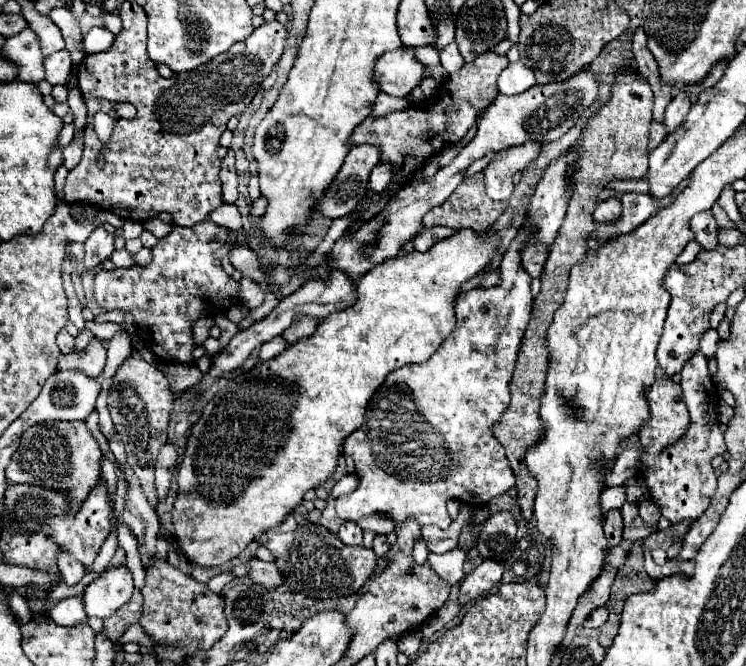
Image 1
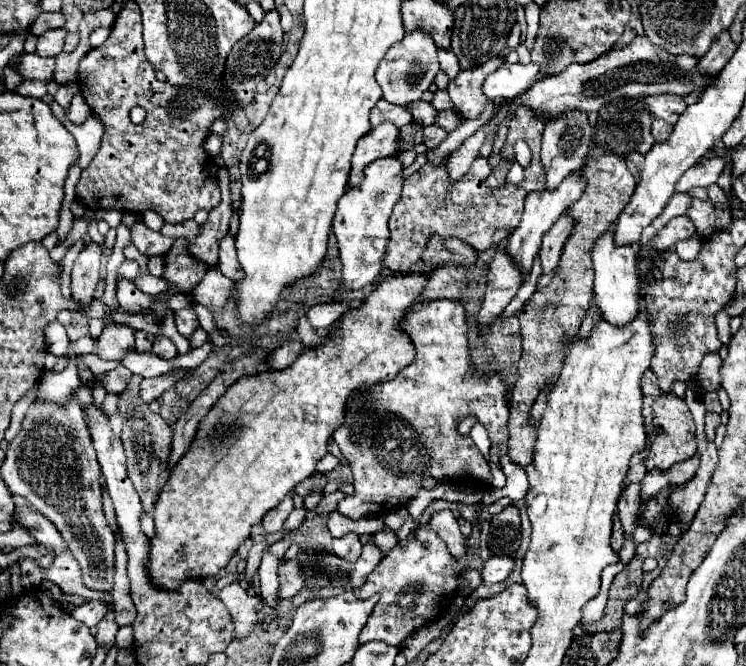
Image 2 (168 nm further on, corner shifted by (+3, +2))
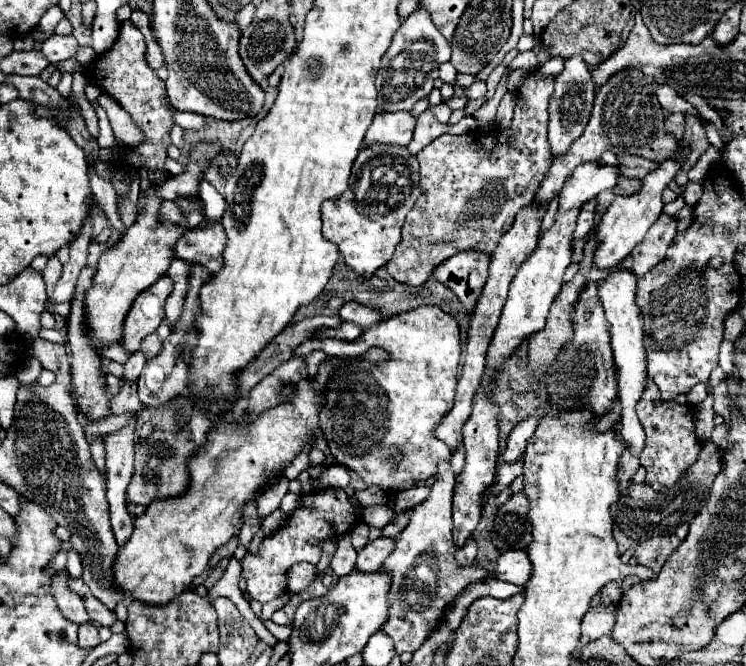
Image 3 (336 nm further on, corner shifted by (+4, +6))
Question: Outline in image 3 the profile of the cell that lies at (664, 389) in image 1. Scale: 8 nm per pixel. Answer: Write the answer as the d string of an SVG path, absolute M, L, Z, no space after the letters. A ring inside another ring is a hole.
M648 401L646 409L644 403L636 405L636 415L646 433L646 447L640 453L640 465L646 469L646 485L654 491L670 489L682 473L698 459L702 445L694 433L694 411L690 405L678 405L676 401ZM644 413L660 413L660 417L644 417Z

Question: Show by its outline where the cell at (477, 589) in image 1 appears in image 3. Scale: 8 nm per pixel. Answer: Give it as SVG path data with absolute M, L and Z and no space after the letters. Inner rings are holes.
M506 551L498 557L498 565L494 569L500 581L514 583L514 585L526 585L532 575L532 563L528 559L526 551Z

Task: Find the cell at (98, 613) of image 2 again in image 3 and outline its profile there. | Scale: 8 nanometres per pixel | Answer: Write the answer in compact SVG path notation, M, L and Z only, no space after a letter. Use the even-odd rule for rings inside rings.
M92 623L80 625L80 629L78 629L78 647L82 647L82 649L94 649L96 645L100 645L98 629Z

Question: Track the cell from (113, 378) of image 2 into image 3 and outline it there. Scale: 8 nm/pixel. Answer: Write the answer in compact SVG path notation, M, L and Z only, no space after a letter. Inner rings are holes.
M142 351L132 353L130 359L128 359L128 363L124 365L124 369L126 369L126 381L136 381L140 377L140 371L142 371L144 363L146 363L146 355Z

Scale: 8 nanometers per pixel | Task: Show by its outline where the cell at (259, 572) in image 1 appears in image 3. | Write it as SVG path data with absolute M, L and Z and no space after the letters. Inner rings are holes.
M296 563L296 565L288 571L288 591L290 591L290 593L300 593L302 589L306 589L306 587L316 579L316 575L318 575L316 565Z

